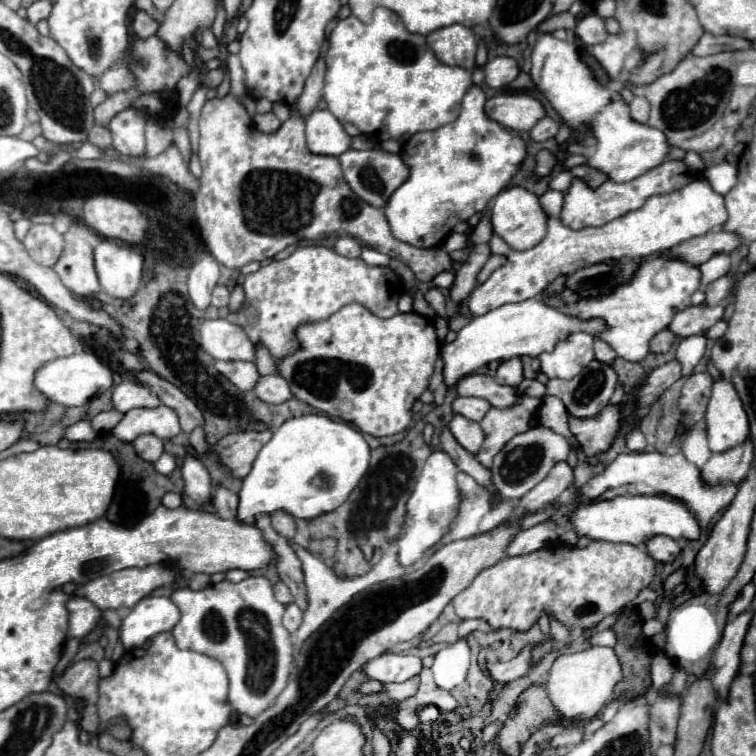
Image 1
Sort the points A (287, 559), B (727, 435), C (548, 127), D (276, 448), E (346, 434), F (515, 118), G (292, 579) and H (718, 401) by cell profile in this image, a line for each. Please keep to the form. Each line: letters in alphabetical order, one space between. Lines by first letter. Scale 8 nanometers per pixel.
A G
B H
C
D E
F

